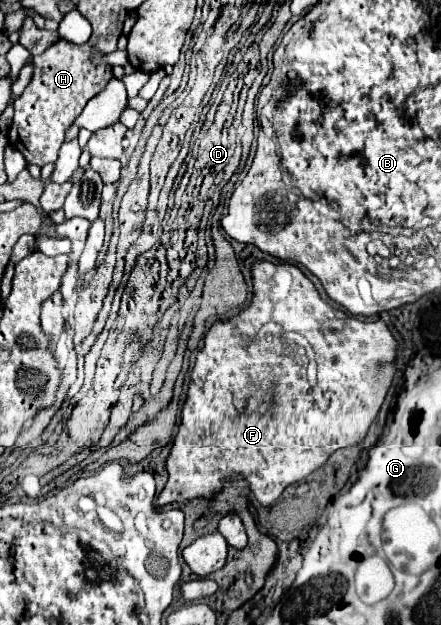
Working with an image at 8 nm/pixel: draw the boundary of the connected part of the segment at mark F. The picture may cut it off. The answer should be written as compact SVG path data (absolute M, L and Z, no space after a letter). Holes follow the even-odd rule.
M253 264L253 300L249 308L227 322L217 322L211 330L205 334L205 346L197 354L181 424L167 458L169 482L157 506L197 496L211 498L219 492L221 480L235 474L243 474L255 498L263 506L271 506L289 484L321 468L335 450L365 438L393 380L397 342L385 322L363 322L329 306L297 266ZM311 366L319 376L319 384L307 384L307 368ZM251 396L257 402L255 412L247 412Z

